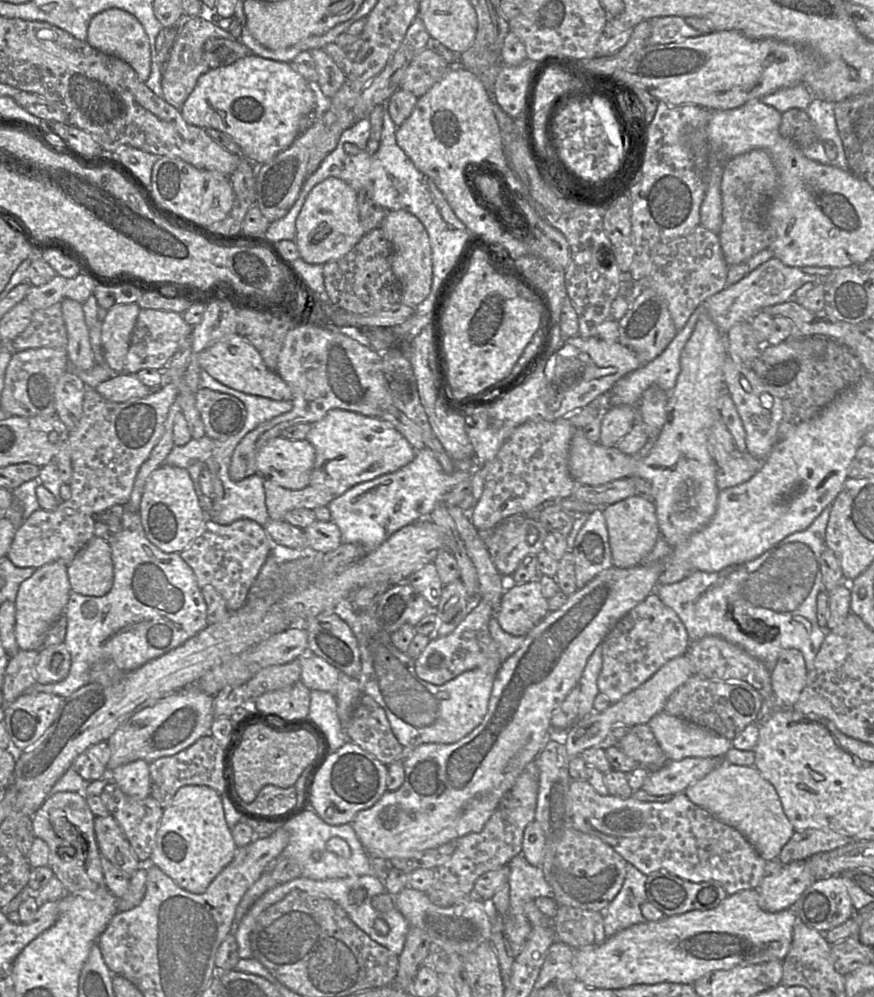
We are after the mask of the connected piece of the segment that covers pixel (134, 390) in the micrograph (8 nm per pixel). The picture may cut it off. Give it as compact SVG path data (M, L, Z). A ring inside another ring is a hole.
M127 372L101 382L95 390L106 400L116 403L132 398L144 398L151 393L150 388L143 384L136 374Z

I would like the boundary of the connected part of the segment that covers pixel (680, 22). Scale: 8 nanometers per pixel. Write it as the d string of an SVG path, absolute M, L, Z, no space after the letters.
M680 16L654 17L648 21L652 29L649 45L682 42L687 38L701 35Z

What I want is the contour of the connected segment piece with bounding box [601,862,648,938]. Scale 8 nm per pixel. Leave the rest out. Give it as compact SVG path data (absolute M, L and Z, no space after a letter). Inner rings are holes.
M627 862L626 877L620 892L601 911L607 938L634 924L646 921L641 912L641 905L647 901L645 887L647 877Z

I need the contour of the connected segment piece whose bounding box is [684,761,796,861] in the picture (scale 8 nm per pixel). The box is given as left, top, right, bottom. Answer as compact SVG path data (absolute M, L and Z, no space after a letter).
M722 761L705 777L690 785L684 794L692 803L739 831L766 861L778 859L781 849L796 832L783 811L775 788L755 766Z

